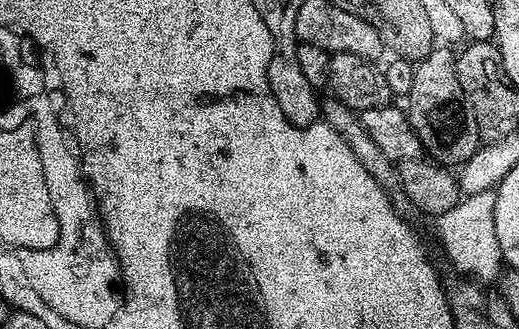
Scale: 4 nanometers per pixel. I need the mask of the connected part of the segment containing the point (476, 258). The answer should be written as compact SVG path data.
M482 190L481 193L465 195L454 210L446 210L438 218L440 224L440 244L452 264L460 272L473 272L476 276L499 277L502 272L502 259L498 238L495 237L495 191Z

